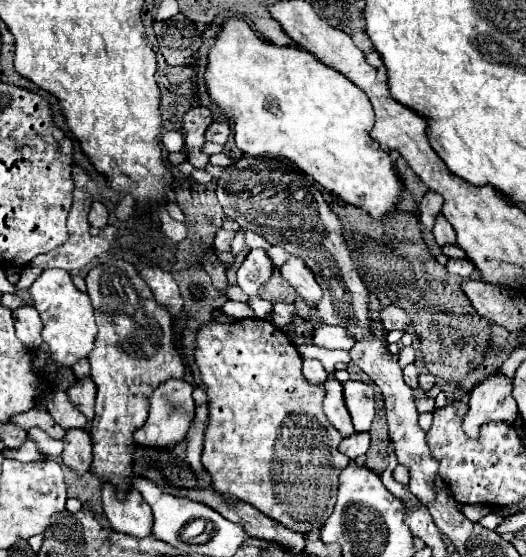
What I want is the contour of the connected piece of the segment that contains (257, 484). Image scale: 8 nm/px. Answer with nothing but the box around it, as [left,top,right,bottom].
[196,318,350,532]

